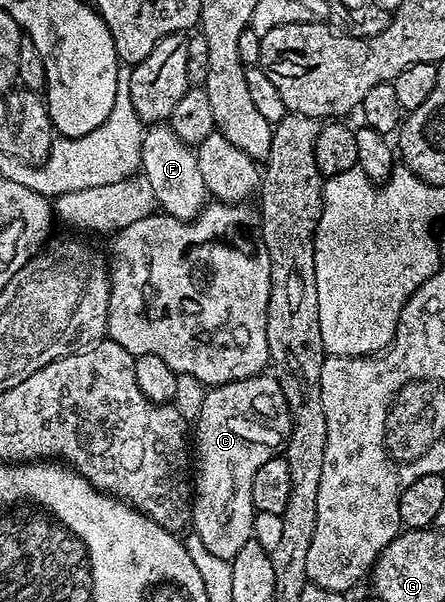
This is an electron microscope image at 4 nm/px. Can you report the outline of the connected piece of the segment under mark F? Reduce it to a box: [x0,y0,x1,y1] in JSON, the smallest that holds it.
[141,123,208,221]

